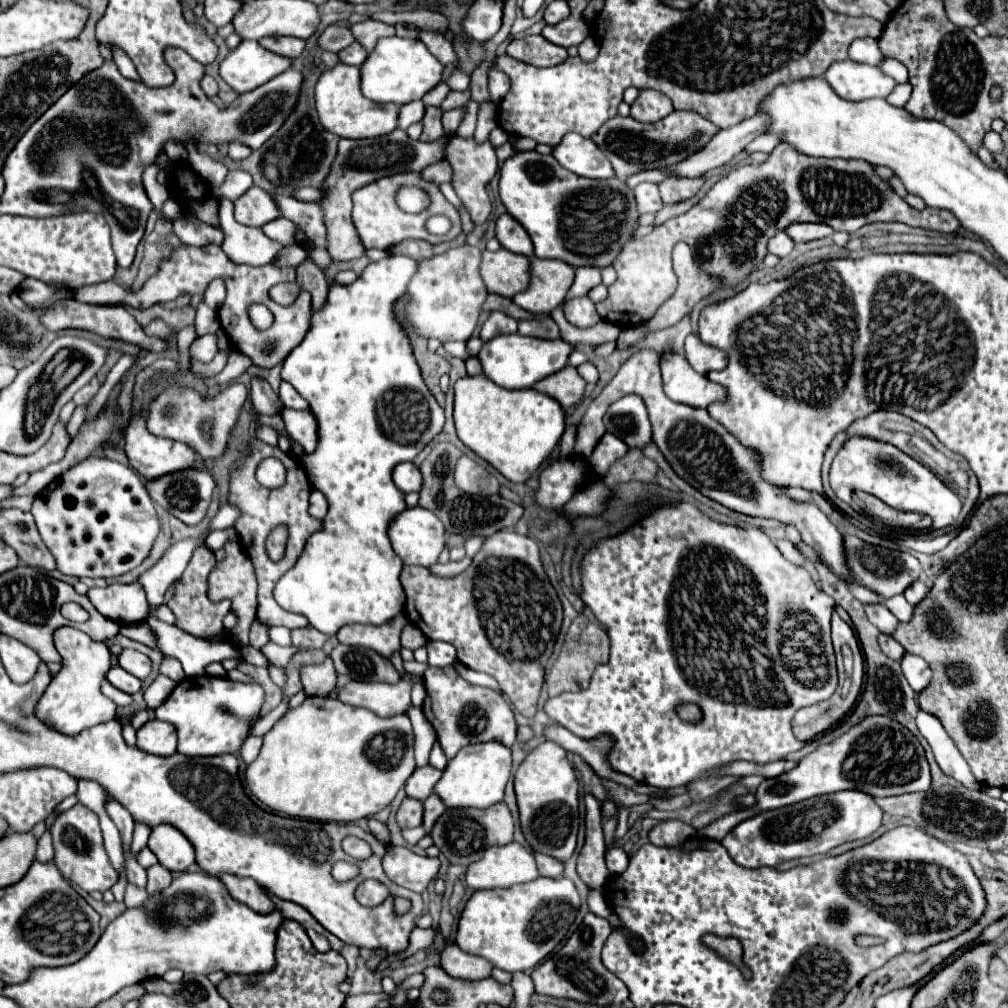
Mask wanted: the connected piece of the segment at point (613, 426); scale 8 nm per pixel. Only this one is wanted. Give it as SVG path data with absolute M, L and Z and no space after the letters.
M638 395L612 403L604 415L604 427L608 433L620 437L630 449L640 449L652 435L646 407Z

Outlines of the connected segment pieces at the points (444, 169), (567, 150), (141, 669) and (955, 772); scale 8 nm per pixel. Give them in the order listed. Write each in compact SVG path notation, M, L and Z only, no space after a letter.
M438 161L436 165L430 165L428 169L424 169L420 175L424 181L432 181L436 185L442 185L452 179L452 167L446 165L446 161Z
M568 133L560 141L560 145L554 147L554 157L564 169L580 177L590 179L614 177L614 169L610 161L604 157L604 153L598 149L598 145L592 139L586 139L576 133Z
M124 649L118 657L118 663L120 663L122 669L126 669L128 673L132 673L138 679L146 679L152 671L150 659L144 653L134 651L134 649Z
M920 711L918 717L916 717L916 725L918 725L920 733L926 737L926 741L930 743L940 769L948 777L960 781L964 787L978 791L982 785L974 779L968 763L964 761L964 757L960 755L960 751L956 749L954 741L948 737L948 733L940 725L940 721L934 715L928 715L928 713Z

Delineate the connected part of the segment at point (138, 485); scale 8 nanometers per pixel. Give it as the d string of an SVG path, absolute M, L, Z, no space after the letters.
M90 455L72 469L54 479L32 503L40 537L56 559L56 569L72 577L118 577L138 567L150 553L154 539L160 531L160 521L154 511L152 499L140 477L126 465L110 461L102 455Z

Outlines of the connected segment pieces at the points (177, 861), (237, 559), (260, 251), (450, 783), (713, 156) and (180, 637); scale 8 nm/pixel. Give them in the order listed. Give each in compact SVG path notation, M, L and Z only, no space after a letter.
M162 823L152 829L148 839L150 851L158 857L158 861L170 871L186 871L194 859L194 847L176 827Z
M228 543L226 557L216 563L216 567L212 569L212 573L208 577L208 597L212 601L222 601L222 599L232 601L230 611L238 617L238 623L230 635L232 635L232 641L238 645L248 645L248 631L256 617L256 589L258 589L256 573L254 573L254 565L252 565L248 553L244 553L240 543Z
M220 199L220 225L224 231L222 249L234 263L266 265L282 249L282 245L268 239L262 229L236 223L232 215L232 201L228 199Z
M498 741L466 745L460 753L448 763L442 779L436 783L434 791L442 797L446 807L478 807L486 809L504 797L506 783L512 771L512 751Z
M756 113L754 117L744 119L742 123L730 129L718 131L716 137L712 137L712 141L704 149L666 169L674 177L690 177L690 179L702 177L706 171L728 165L734 155L738 155L752 139L756 139L766 131L768 131L768 115Z
M152 615L147 617L146 623L156 635L156 647L160 653L176 657L188 677L204 675L204 667L208 663L238 657L238 649L232 643L208 643L188 633L176 633L178 627L162 623Z

